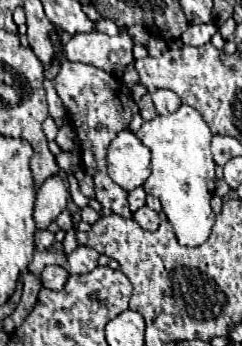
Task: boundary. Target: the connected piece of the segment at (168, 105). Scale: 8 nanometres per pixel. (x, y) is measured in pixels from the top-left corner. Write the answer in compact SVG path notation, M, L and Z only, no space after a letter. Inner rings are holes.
M156 90L152 94L152 100L154 100L154 106L156 106L156 112L160 116L166 116L170 112L176 112L180 108L180 98L172 92L172 90Z

